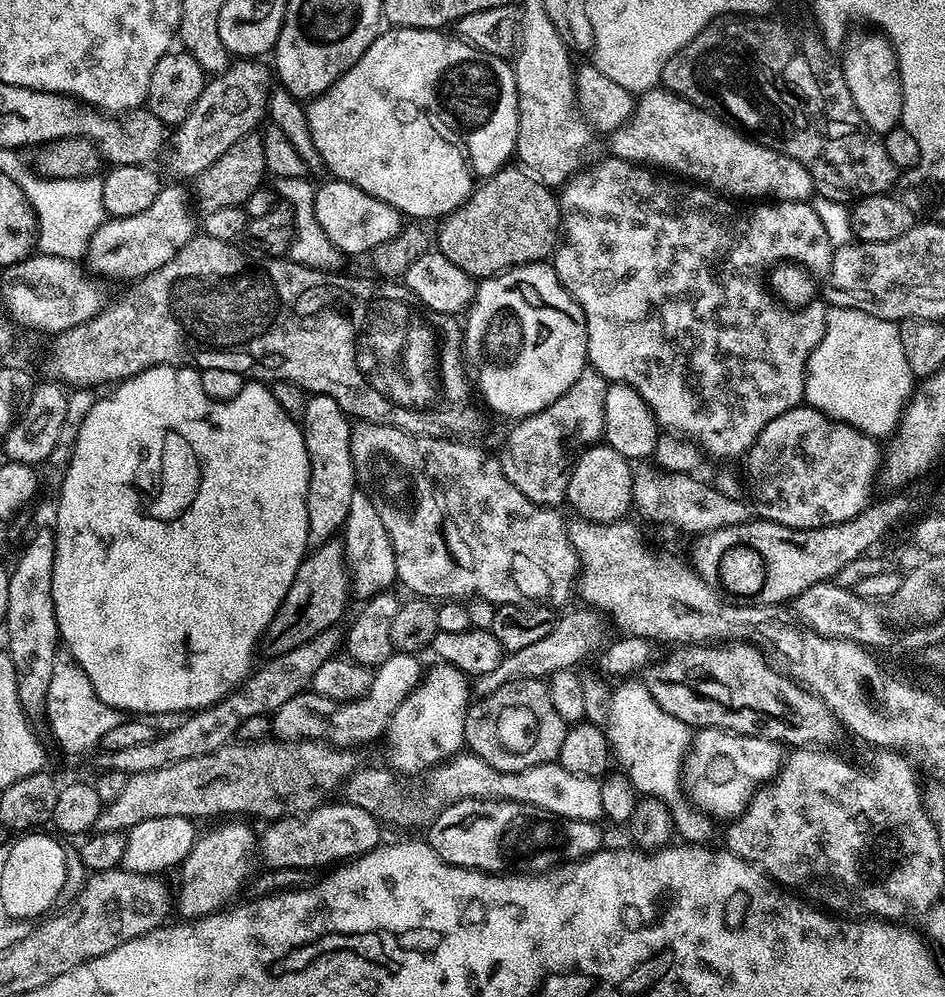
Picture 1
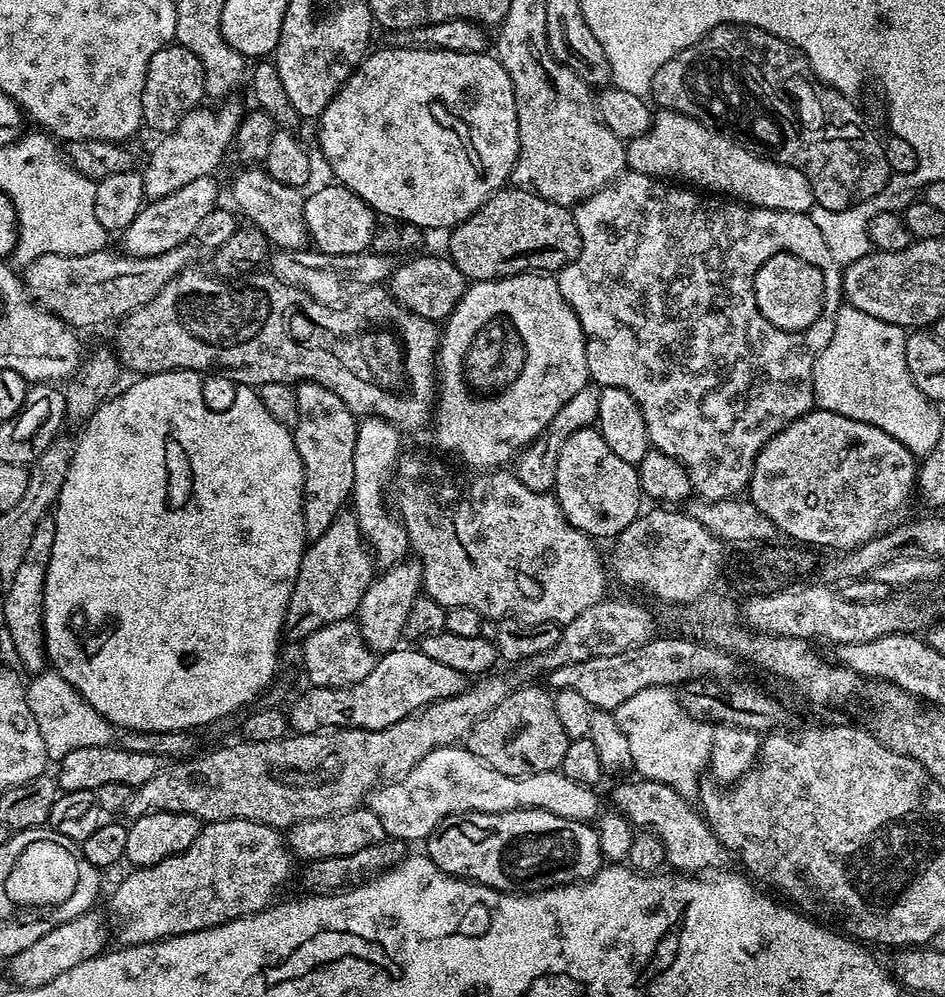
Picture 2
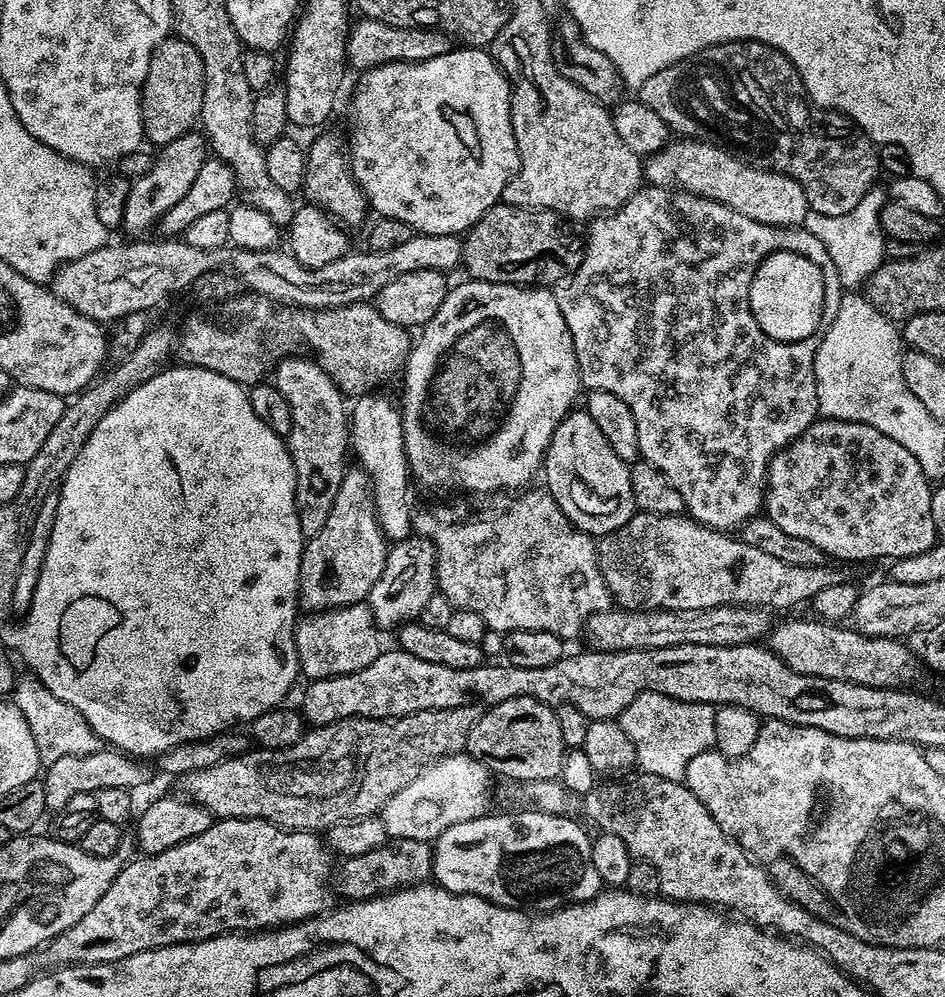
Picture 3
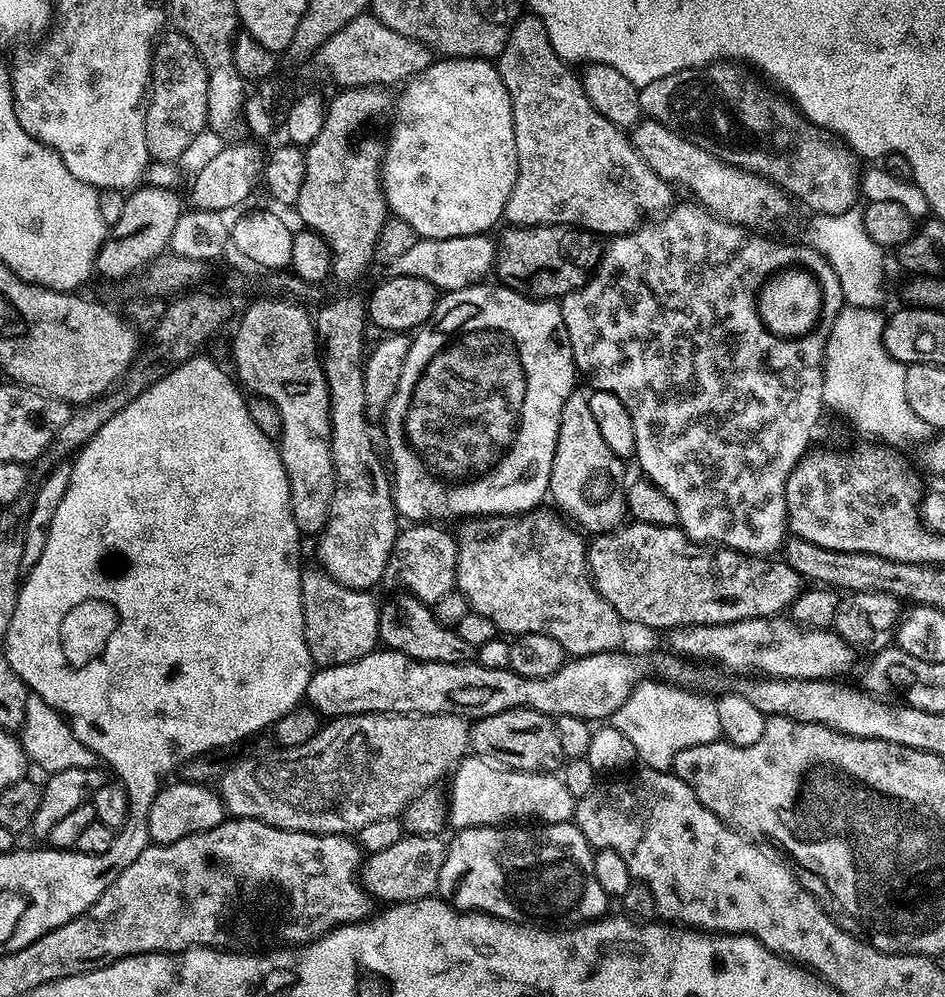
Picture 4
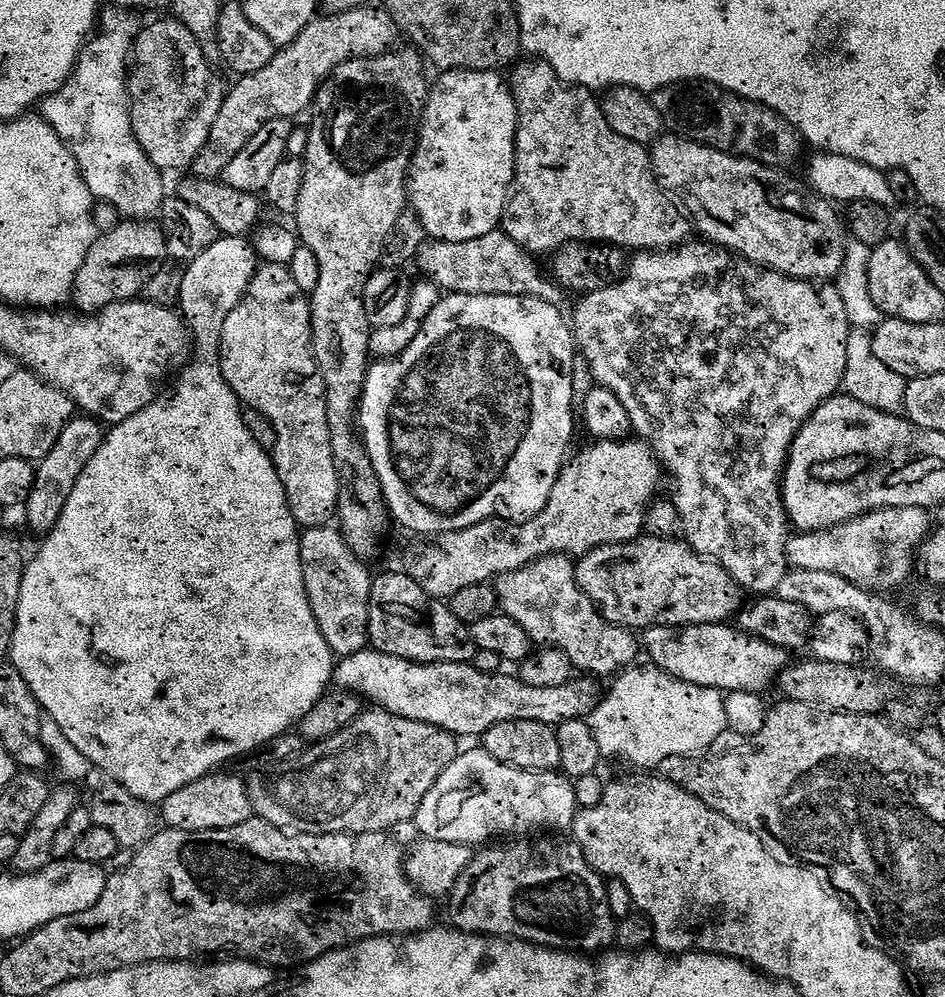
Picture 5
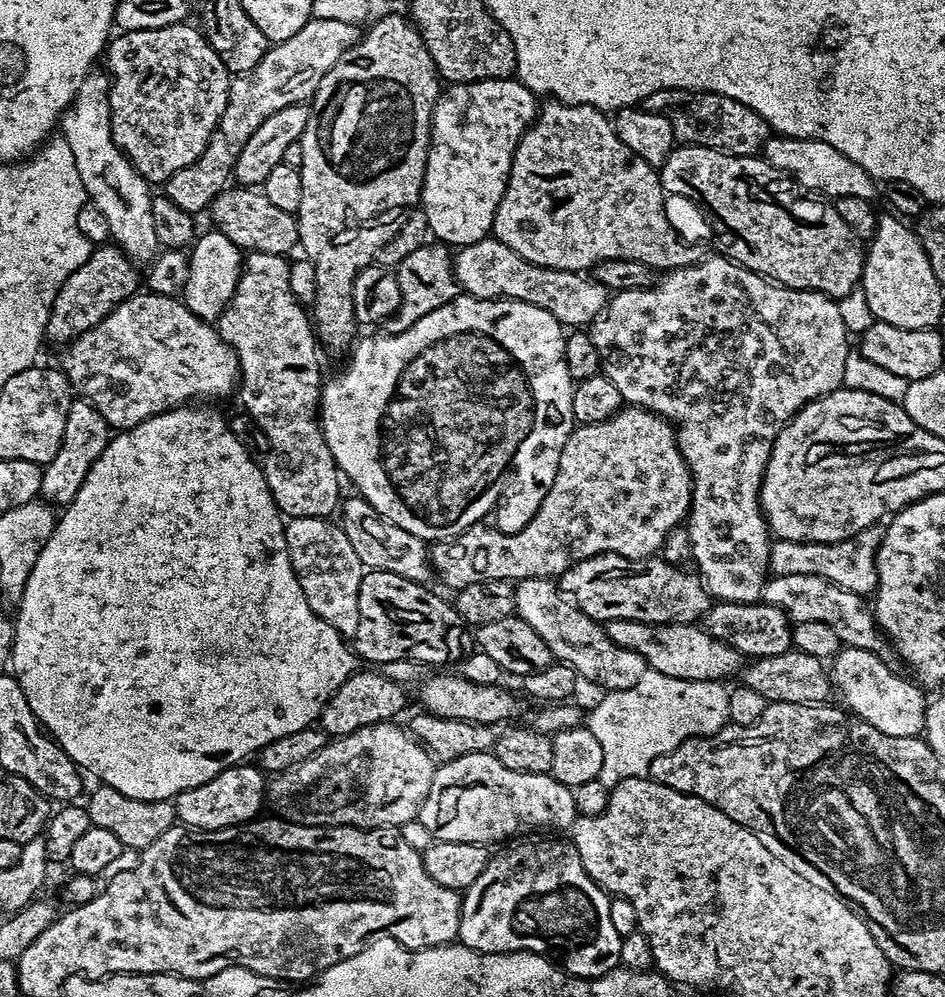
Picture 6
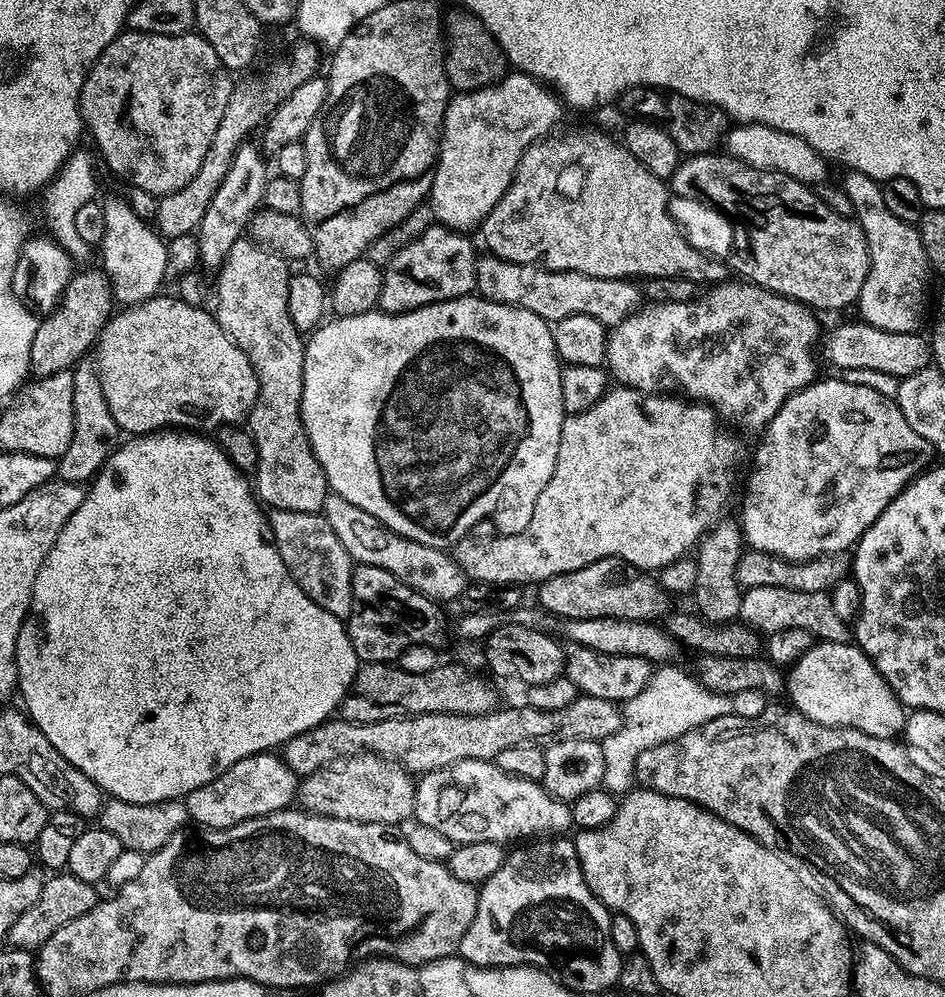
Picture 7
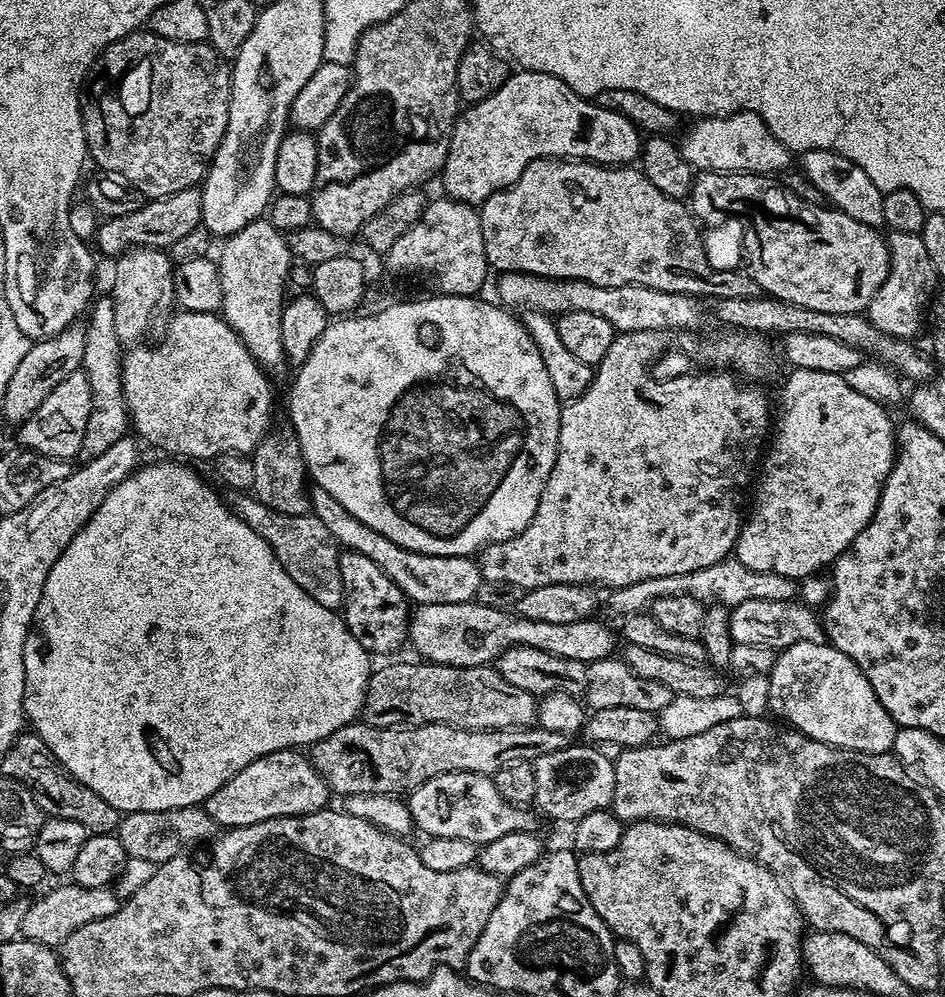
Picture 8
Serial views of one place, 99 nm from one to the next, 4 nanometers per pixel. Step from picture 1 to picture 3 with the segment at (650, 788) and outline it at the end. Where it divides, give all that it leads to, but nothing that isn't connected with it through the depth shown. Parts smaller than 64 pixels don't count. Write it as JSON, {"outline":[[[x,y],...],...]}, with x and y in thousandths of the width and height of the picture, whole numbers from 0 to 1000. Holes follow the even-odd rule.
{"outline":[[[695,694],[675,696],[671,704],[667,704],[667,708],[662,708],[662,712],[656,715],[654,725],[671,746],[676,773],[687,774],[706,782],[723,783],[730,760],[750,753],[758,745],[758,710],[754,707],[727,706],[725,702],[714,702]]]}

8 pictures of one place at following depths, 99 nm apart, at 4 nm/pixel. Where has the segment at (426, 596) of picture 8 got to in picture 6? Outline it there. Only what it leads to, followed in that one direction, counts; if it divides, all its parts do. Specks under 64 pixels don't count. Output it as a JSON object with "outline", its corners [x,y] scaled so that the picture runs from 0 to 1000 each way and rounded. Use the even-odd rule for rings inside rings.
{"outline":[[[372,495],[372,498],[367,502],[368,498],[359,511],[358,522],[366,540],[370,540],[370,548],[375,548],[375,556],[379,556],[386,571],[421,576],[443,586],[453,586],[456,578],[459,578],[454,547],[438,536],[434,536],[434,532],[425,532],[425,528],[417,528],[406,519],[401,518],[386,504],[384,497]]]}

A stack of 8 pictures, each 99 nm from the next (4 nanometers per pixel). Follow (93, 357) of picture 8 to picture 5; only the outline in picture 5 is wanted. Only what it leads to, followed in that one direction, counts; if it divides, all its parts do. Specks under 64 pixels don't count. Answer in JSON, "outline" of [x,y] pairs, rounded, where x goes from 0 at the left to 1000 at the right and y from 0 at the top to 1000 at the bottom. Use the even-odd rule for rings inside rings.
{"outline":[[[77,416],[70,423],[61,443],[57,443],[57,447],[53,447],[53,451],[37,466],[36,483],[32,487],[32,495],[25,501],[23,513],[30,521],[31,532],[38,540],[46,539],[55,531],[57,524],[61,524],[61,516],[66,516],[66,508],[70,508],[70,499],[74,499],[74,491],[78,483],[83,483],[83,475],[87,475],[91,463],[95,463],[107,440],[107,426],[98,418]]]}

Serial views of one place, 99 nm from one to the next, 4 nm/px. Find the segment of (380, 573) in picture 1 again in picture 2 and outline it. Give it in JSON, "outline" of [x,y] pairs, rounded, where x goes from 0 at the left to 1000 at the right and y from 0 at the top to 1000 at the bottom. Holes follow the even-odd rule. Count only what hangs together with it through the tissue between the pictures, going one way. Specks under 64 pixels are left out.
{"outline":[[[399,417],[382,420],[377,427],[375,447],[375,487],[370,498],[370,513],[377,517],[377,526],[403,571],[416,570],[433,557],[434,547],[426,526],[417,517],[416,511],[406,503],[406,484],[416,480],[419,466],[424,460],[424,430],[401,421]]]}

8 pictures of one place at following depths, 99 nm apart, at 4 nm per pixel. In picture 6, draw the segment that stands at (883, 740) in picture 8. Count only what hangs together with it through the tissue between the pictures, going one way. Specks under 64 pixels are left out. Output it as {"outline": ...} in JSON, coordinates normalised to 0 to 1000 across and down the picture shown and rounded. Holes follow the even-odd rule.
{"outline":[[[893,648],[884,655],[878,666],[878,681],[884,693],[889,693],[892,709],[909,722],[921,724],[927,732],[948,740],[974,738],[978,732],[978,717],[983,703],[978,702],[979,691],[975,687],[951,678],[940,667],[939,661],[926,658],[915,650]]]}

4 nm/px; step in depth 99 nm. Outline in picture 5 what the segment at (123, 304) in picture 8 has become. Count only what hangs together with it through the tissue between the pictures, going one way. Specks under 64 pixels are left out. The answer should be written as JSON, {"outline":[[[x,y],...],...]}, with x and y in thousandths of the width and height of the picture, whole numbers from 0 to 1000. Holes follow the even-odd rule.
{"outline":[[[114,6],[111,12],[109,9],[104,20],[104,31],[88,45],[87,59],[77,67],[73,79],[69,80],[62,88],[52,91],[47,96],[48,100],[43,102],[41,111],[44,113],[44,119],[71,144],[76,156],[80,159],[85,177],[89,180],[90,187],[97,192],[98,198],[103,202],[115,201],[113,204],[117,208],[124,209],[128,218],[152,219],[161,215],[165,208],[170,208],[176,195],[174,195],[174,185],[169,182],[170,170],[164,169],[159,162],[159,158],[154,158],[140,129],[135,78],[138,57],[142,52],[146,23],[144,24],[144,20],[139,14],[141,14],[139,11],[128,10],[122,6]]]}

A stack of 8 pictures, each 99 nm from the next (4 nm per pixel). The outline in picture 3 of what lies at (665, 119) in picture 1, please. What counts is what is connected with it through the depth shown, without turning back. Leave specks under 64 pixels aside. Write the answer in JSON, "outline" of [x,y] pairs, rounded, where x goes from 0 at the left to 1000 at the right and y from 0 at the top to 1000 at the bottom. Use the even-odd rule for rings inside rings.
{"outline":[[[712,139],[685,157],[680,171],[681,181],[687,186],[707,187],[712,181],[716,190],[758,201],[781,211],[781,215],[789,215],[789,219],[798,219],[798,223],[841,229],[850,226],[856,211],[853,195],[849,195],[849,187],[844,187],[840,179],[829,177],[826,173],[814,173],[812,169],[799,169],[782,155],[776,155],[769,147],[751,144],[748,140]]]}

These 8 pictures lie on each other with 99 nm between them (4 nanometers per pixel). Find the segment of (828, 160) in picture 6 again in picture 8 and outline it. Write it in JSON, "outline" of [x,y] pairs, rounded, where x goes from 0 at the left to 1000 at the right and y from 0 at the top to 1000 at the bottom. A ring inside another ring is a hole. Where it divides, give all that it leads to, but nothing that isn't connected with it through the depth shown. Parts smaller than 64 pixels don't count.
{"outline":[[[777,112],[772,116],[747,116],[735,121],[737,124],[724,136],[724,141],[719,141],[720,153],[722,158],[726,158],[726,162],[732,164],[733,170],[741,173],[799,173],[801,175],[825,175],[835,168],[834,156],[836,157],[836,150],[828,142],[823,142],[823,138],[819,138],[819,134],[811,126],[811,122],[804,117],[802,112]]]}

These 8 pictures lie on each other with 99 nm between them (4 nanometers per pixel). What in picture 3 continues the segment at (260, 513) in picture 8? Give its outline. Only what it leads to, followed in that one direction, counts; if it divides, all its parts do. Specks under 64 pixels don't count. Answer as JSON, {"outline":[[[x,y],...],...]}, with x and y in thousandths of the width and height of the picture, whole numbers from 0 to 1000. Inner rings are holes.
{"outline":[[[388,605],[371,606],[345,614],[326,616],[313,628],[313,655],[317,661],[317,674],[323,683],[344,682],[350,678],[365,678],[383,672],[396,664],[404,653],[403,635],[394,620]]]}

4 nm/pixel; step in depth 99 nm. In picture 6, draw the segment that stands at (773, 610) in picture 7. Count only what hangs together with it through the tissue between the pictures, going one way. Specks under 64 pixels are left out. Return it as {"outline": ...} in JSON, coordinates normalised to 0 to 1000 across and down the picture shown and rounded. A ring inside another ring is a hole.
{"outline":[[[832,576],[817,578],[808,587],[806,602],[810,606],[823,608],[833,616],[835,622],[842,626],[861,624],[876,626],[881,632],[890,630],[893,633],[894,647],[903,650],[915,650],[926,658],[939,659],[942,646],[933,637],[927,619],[922,613],[914,611],[915,603],[903,594],[894,594],[883,584],[861,576]]]}

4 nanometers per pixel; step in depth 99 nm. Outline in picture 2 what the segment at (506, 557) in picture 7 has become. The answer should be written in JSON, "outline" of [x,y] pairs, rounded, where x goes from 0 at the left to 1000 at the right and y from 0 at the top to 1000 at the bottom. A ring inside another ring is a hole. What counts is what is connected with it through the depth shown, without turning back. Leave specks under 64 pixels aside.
{"outline":[[[429,560],[416,570],[405,571],[395,581],[375,619],[381,628],[381,635],[387,648],[395,654],[414,654],[424,645],[430,628],[430,616],[434,616],[434,608],[438,608],[440,599],[446,597],[448,582],[449,573],[443,561],[440,560]]]}

